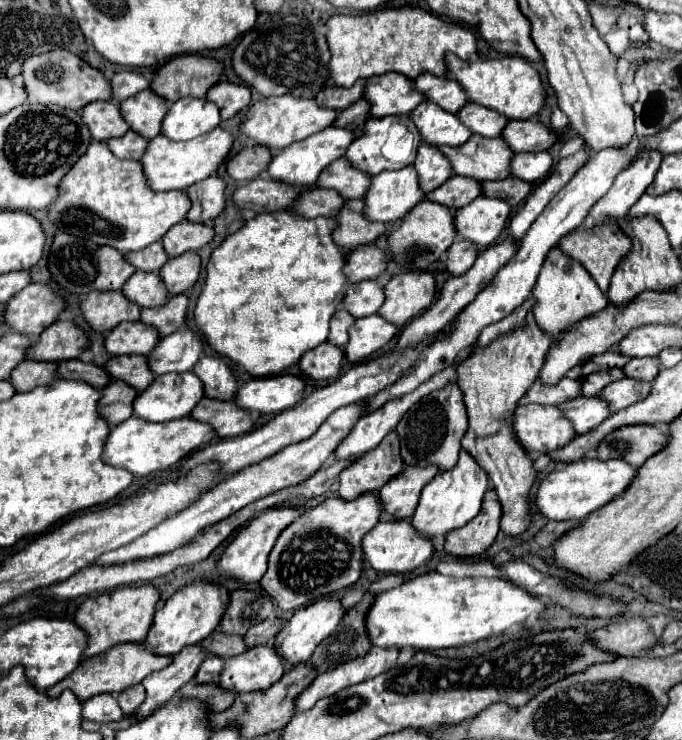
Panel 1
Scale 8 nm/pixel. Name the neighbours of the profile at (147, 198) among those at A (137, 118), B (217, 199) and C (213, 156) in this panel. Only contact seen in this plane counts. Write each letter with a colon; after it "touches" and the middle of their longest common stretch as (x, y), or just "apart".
A: apart
B: touches (190, 203)
C: touches (152, 189)

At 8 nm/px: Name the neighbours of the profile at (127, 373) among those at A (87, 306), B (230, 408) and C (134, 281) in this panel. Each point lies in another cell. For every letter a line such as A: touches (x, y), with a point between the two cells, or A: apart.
A: apart
B: apart
C: apart

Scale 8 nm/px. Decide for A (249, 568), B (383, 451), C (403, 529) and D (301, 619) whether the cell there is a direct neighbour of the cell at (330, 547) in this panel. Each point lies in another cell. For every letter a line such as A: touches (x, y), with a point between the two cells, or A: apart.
A: touches (275, 544)
B: touches (356, 497)
C: touches (363, 538)
D: touches (313, 602)

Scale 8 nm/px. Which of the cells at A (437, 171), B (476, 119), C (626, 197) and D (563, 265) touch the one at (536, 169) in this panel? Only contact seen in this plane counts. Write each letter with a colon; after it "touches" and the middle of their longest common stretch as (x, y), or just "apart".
A: apart
B: apart
C: apart
D: apart

